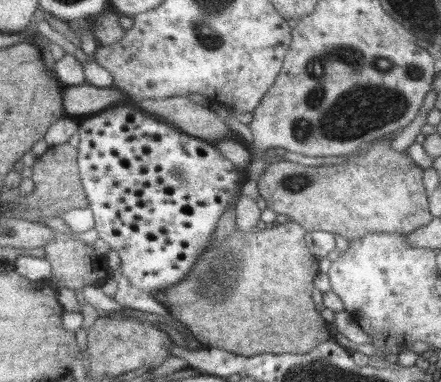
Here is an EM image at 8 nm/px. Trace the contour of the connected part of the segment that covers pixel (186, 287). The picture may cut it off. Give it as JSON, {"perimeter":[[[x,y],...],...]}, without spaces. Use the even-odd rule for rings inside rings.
{"perimeter":[[[293,221],[291,223],[268,226],[266,229],[260,231],[250,230],[249,232],[243,232],[243,230],[235,228],[235,231],[231,232],[231,235],[227,236],[224,240],[215,240],[214,237],[207,244],[207,248],[203,250],[203,253],[199,256],[191,271],[182,280],[179,280],[178,284],[164,290],[168,297],[168,303],[165,305],[167,310],[176,316],[193,333],[202,347],[205,348],[224,349],[226,352],[244,356],[254,356],[264,353],[278,355],[286,353],[306,354],[314,350],[321,342],[331,340],[333,337],[330,332],[330,324],[316,311],[316,304],[312,299],[313,280],[319,273],[318,263],[320,259],[310,252],[305,241],[306,233],[307,230],[301,224]]]}

